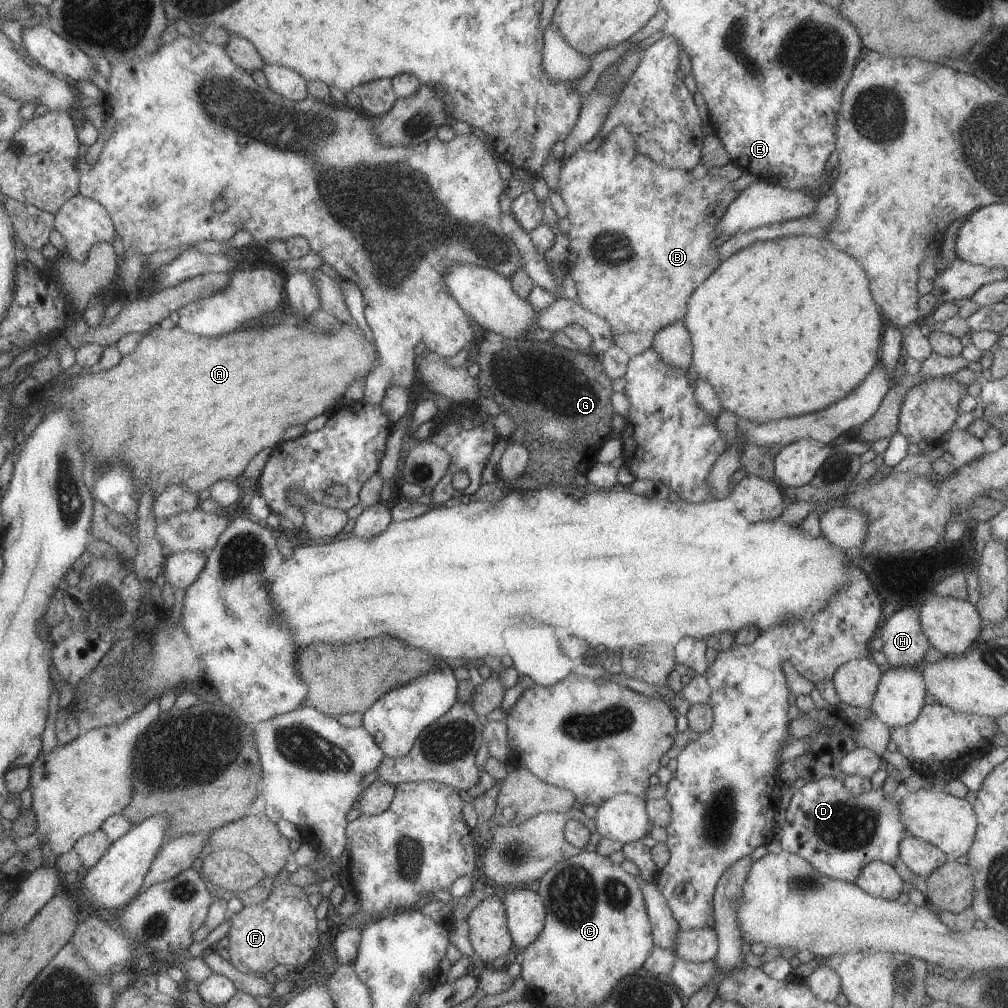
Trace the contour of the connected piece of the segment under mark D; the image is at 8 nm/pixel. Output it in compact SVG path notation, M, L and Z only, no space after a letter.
M823 777L805 783L792 790L788 807L784 814L784 825L777 833L783 851L792 852L804 858L805 861L825 877L853 883L860 870L871 861L888 862L892 864L898 857L898 844L905 835L903 823L899 820L898 797L901 791L885 800L881 788L868 790L860 795L852 795L842 781Z

